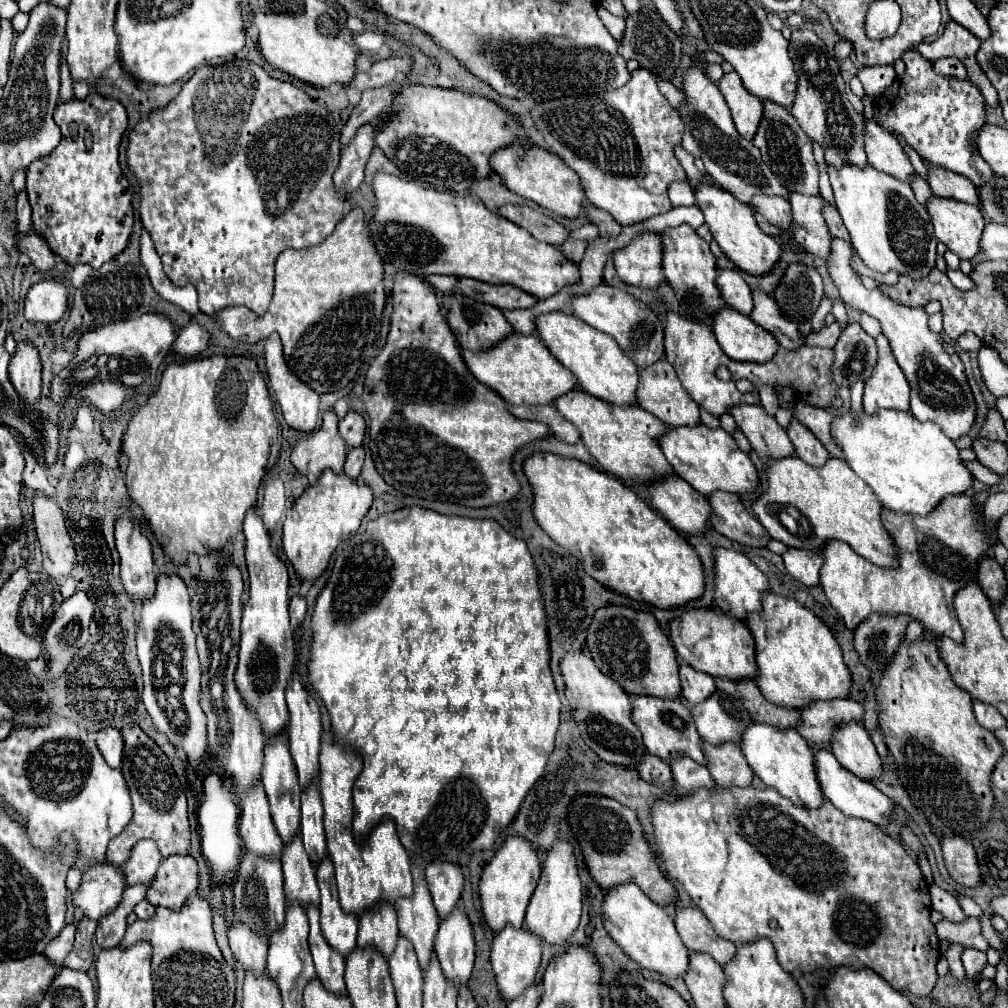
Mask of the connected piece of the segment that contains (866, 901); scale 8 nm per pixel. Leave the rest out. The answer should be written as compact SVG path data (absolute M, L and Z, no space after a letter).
M721 786L715 790L699 790L689 796L673 796L673 798L661 798L655 800L655 804L649 810L649 820L653 824L657 854L665 862L667 874L677 880L687 894L691 896L693 904L707 916L709 924L715 928L715 932L733 944L745 944L753 942L757 938L767 938L773 942L773 948L777 952L777 960L785 972L813 972L815 968L835 968L835 966L847 966L847 968L871 968L881 978L885 978L895 990L909 990L917 996L927 996L935 982L937 972L935 964L939 960L939 940L935 936L935 926L931 924L929 932L929 888L921 876L921 888L919 888L919 866L917 862L903 850L903 846L889 836L885 836L879 828L873 824L867 824L865 820L855 820L851 816L845 816L839 812L829 800L823 800L819 808L805 808L795 806L791 800L781 796L773 788L739 788L739 786Z

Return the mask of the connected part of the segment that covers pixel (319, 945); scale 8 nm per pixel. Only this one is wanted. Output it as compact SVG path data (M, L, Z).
M315 906L307 908L307 916L309 916L309 946L311 946L311 956L317 968L317 978L321 980L321 984L337 994L337 996L345 996L345 960L341 954L337 954L335 950L331 950L331 946L323 940L321 936L321 928L319 928L319 910Z

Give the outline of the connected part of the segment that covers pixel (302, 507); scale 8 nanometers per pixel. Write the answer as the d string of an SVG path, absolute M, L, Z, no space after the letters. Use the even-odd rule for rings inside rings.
M325 470L317 482L297 498L283 524L283 552L301 582L315 582L327 570L331 554L349 534L357 532L371 502L373 494L369 486L349 480L345 474L337 476L331 470Z

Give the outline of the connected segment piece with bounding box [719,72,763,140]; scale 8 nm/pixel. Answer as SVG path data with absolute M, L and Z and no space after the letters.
M735 72L723 74L723 78L719 82L719 90L723 92L723 96L731 108L737 132L745 140L751 140L755 136L757 124L763 114L761 100L755 98L751 92L747 92L747 88L743 84L739 84L739 76Z

